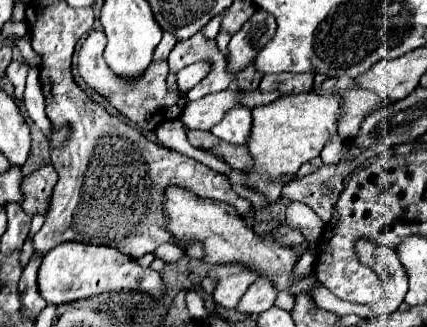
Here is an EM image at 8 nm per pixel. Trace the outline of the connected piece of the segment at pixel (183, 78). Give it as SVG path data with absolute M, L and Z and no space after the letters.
M195 62L191 66L185 66L181 72L177 72L177 82L179 82L179 88L183 92L187 92L189 88L193 88L193 84L201 82L209 72L209 64L207 62Z

